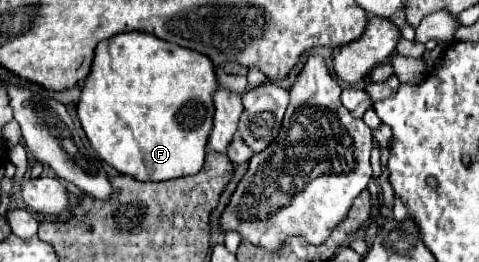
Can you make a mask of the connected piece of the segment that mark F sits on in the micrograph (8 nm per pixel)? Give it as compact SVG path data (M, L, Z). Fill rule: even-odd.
M130 31L130 33L120 33L116 37L110 37L106 41L102 41L96 49L94 55L94 63L92 63L92 71L86 77L86 83L82 87L82 95L78 101L78 119L82 123L84 133L90 139L90 145L94 147L94 151L108 163L112 165L118 173L122 175L130 175L136 177L138 181L166 181L166 179L176 179L176 177L186 177L186 175L194 175L202 169L204 165L204 149L210 137L210 129L212 129L212 121L214 121L214 93L218 91L218 79L216 79L216 69L214 63L208 57L202 57L202 53L194 53L192 49L182 49L174 43L162 41L158 37L154 37L152 33L142 33L142 31Z

